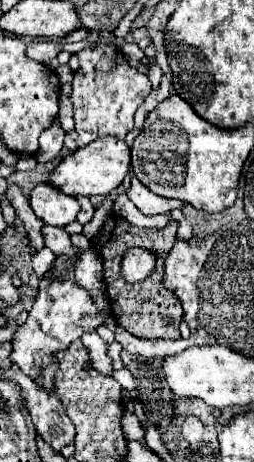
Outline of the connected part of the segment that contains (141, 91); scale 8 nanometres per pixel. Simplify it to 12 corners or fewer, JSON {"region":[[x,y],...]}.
{"region":[[99,42],[77,54],[81,144],[125,138],[151,92],[125,54]]}

